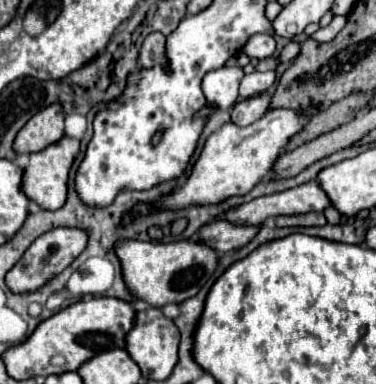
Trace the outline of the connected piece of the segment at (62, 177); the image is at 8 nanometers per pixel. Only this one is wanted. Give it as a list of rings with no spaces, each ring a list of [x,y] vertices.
[[[63,135],[57,143],[45,147],[39,153],[31,153],[21,183],[21,191],[25,193],[25,197],[35,201],[41,209],[59,209],[67,199],[67,177],[77,153],[79,153],[79,139],[67,135]]]

